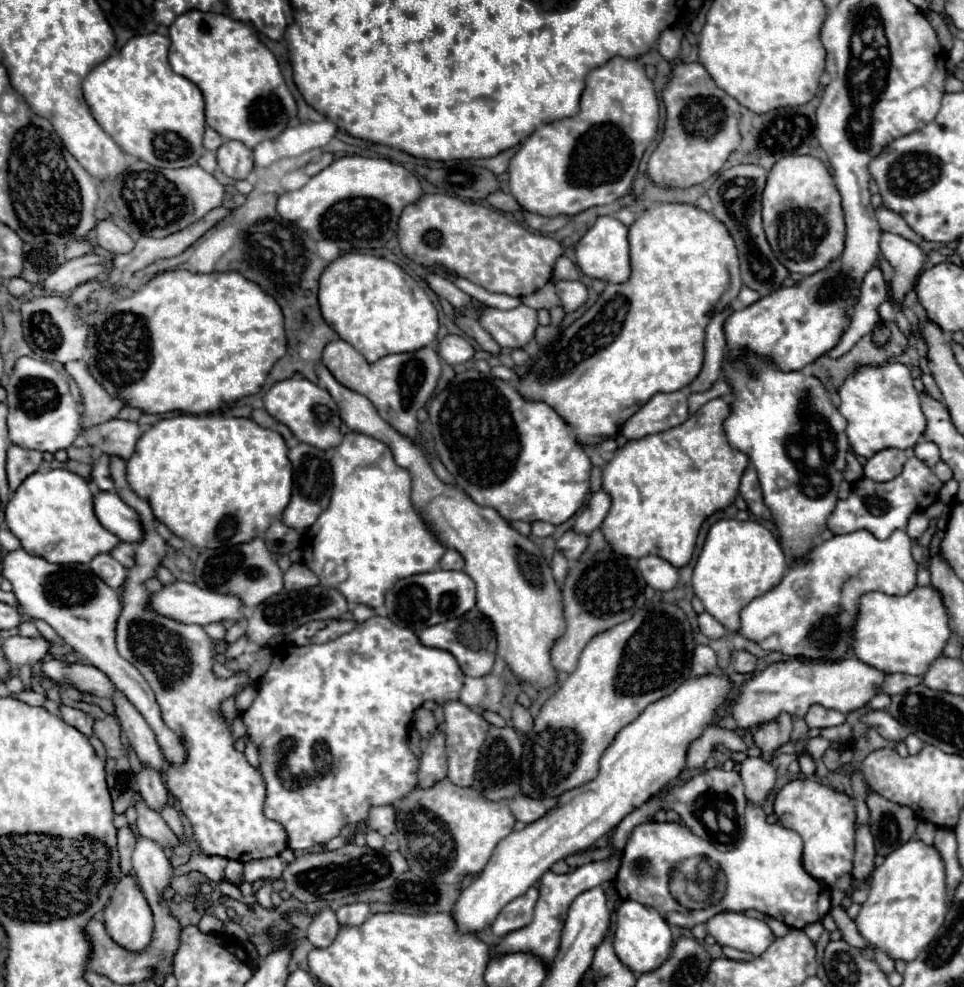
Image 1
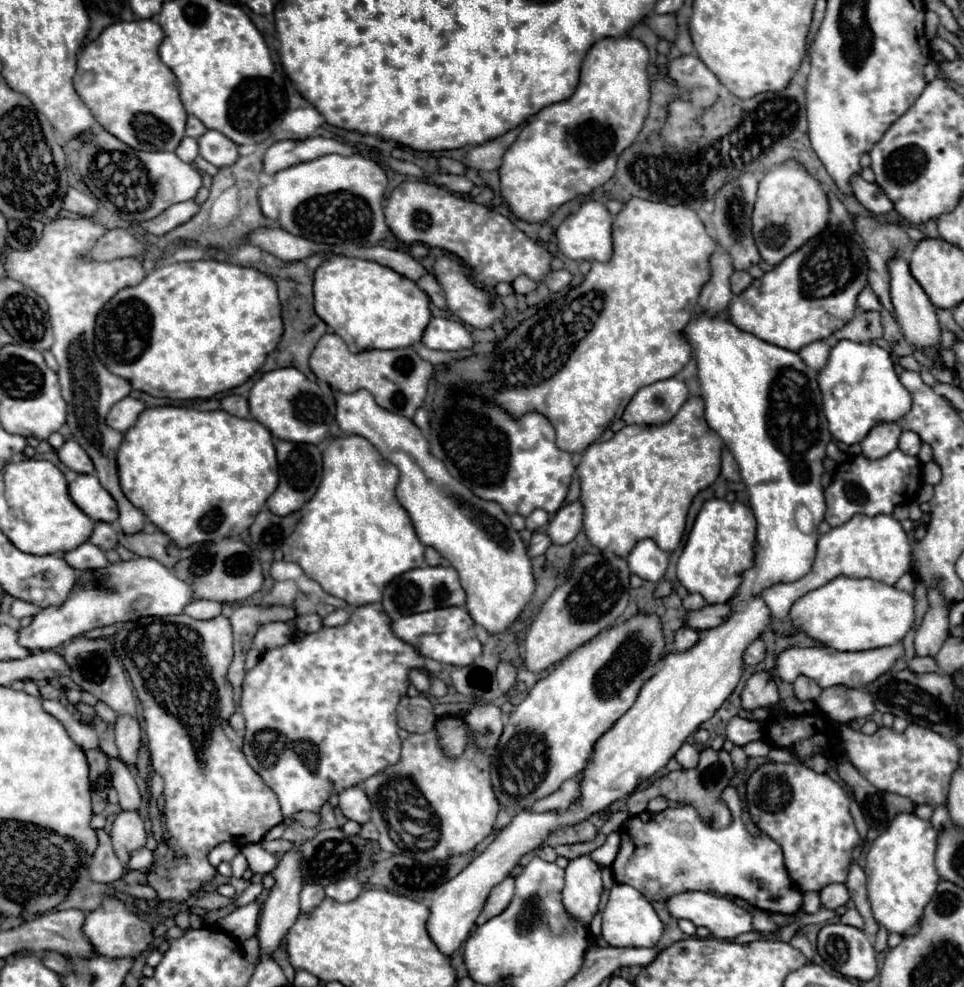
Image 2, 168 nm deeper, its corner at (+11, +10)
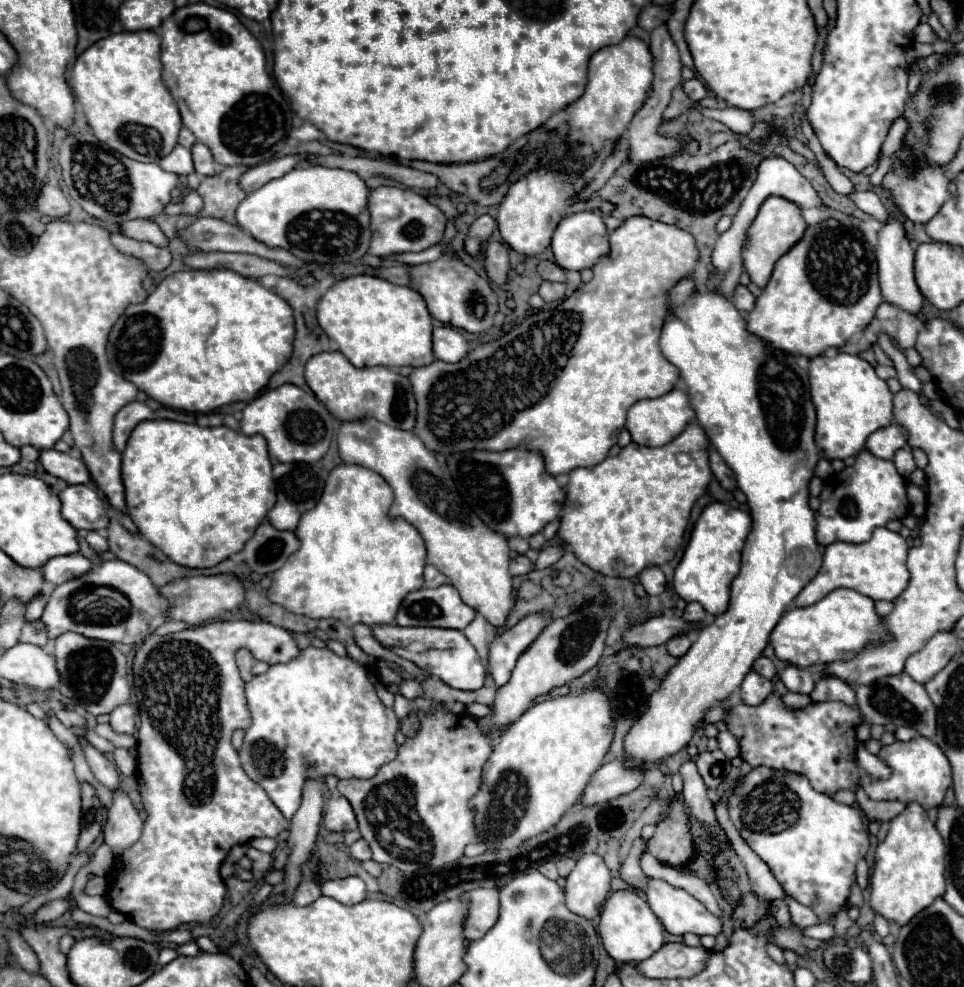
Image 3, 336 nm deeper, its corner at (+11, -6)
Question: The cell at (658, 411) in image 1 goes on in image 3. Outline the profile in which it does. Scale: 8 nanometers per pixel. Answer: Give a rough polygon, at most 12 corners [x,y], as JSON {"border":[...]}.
{"border":[[683,390],[631,406],[633,442],[665,446],[695,418]]}

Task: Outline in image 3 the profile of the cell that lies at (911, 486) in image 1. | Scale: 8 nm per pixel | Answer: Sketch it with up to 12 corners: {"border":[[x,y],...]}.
{"border":[[859,452],[825,482],[815,538],[865,542],[911,512],[891,460]]}

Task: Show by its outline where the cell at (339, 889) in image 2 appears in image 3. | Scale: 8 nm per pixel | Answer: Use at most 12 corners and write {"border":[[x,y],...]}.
{"border":[[357,876],[325,880],[321,892],[341,904],[367,898]]}

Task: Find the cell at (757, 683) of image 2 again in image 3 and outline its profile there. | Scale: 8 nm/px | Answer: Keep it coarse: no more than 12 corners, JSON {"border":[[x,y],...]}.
{"border":[[749,670],[741,700],[761,704],[773,692],[771,680]]}

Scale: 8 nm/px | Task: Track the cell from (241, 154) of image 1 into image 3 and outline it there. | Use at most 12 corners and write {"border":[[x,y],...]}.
{"border":[[197,142],[191,148],[195,172],[213,176],[219,172],[209,148]]}

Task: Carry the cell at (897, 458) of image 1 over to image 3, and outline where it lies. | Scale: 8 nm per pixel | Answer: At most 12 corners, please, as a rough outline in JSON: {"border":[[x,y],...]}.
{"border":[[895,422],[867,440],[867,450],[891,460],[907,446],[905,428]]}

